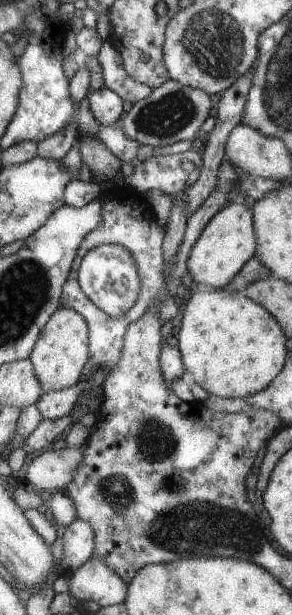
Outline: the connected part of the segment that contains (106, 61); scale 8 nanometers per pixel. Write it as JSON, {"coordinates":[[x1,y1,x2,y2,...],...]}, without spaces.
{"coordinates":[[109,39,101,41,99,52,95,56,100,65,103,84,121,100,133,103,150,95,152,89,126,75,120,54,110,45]]}

